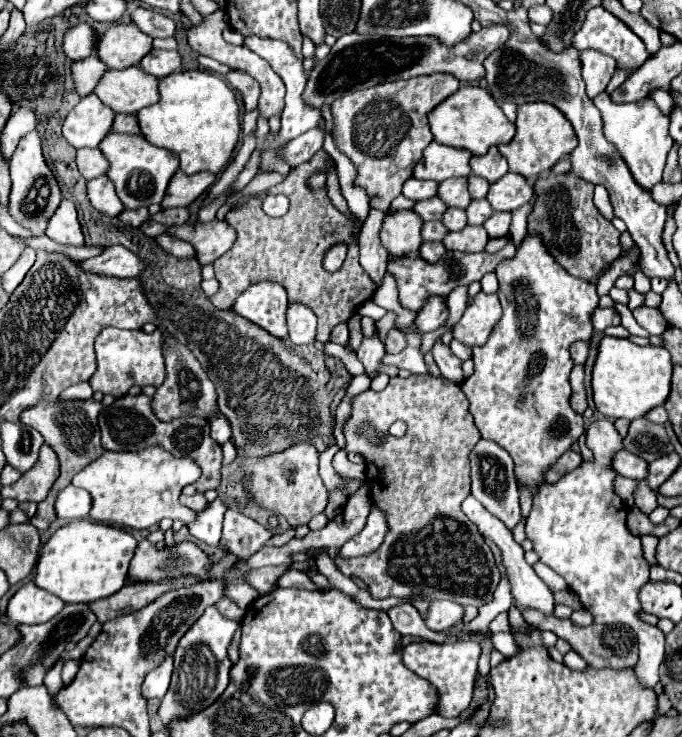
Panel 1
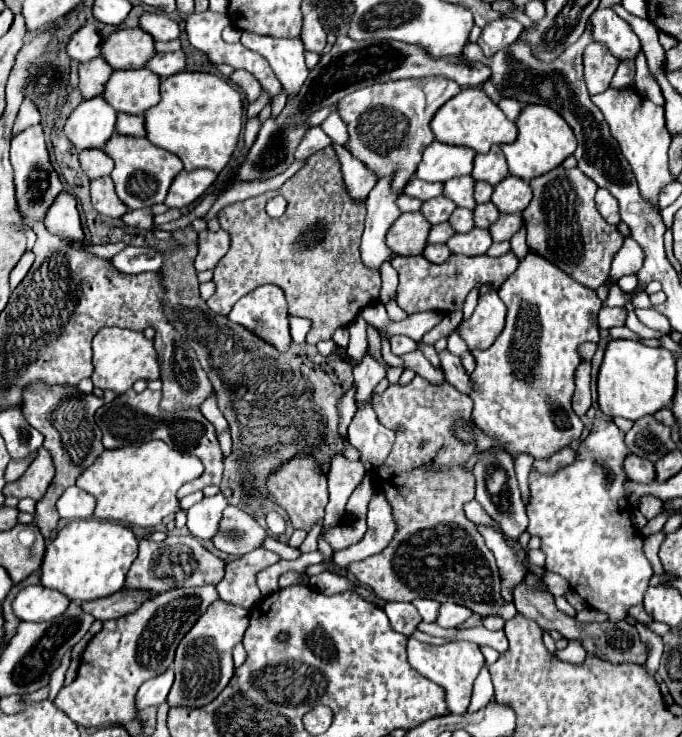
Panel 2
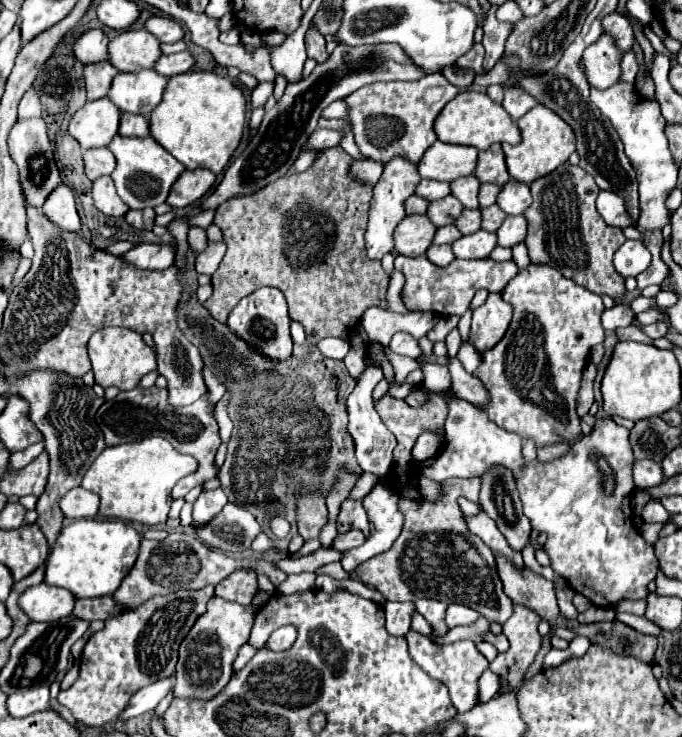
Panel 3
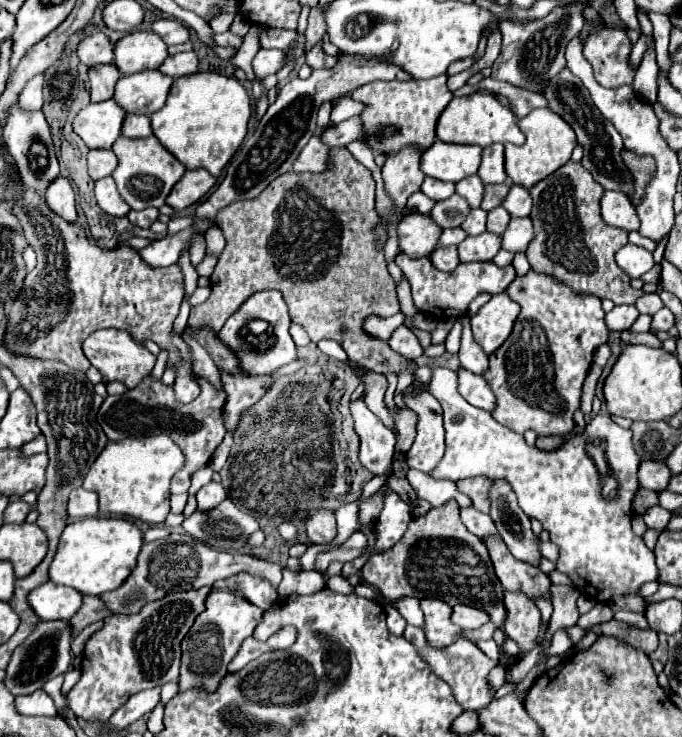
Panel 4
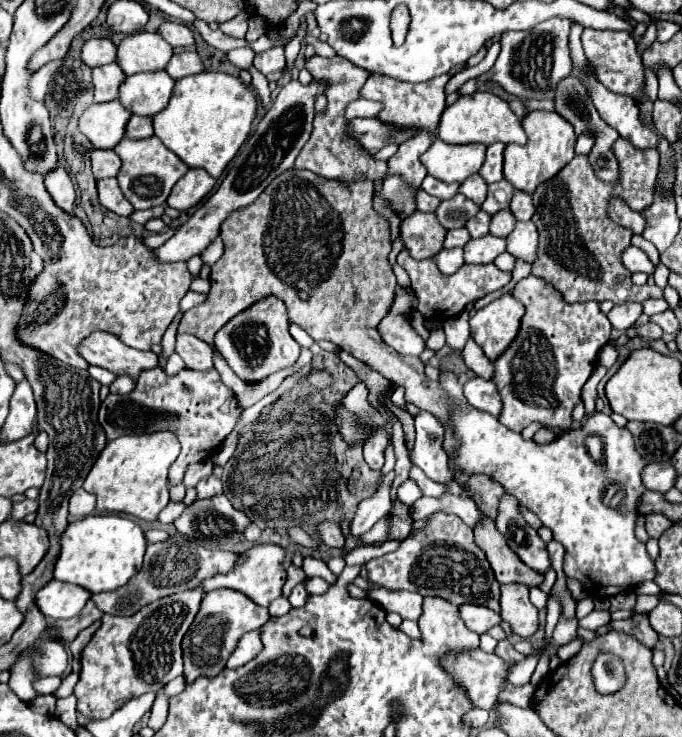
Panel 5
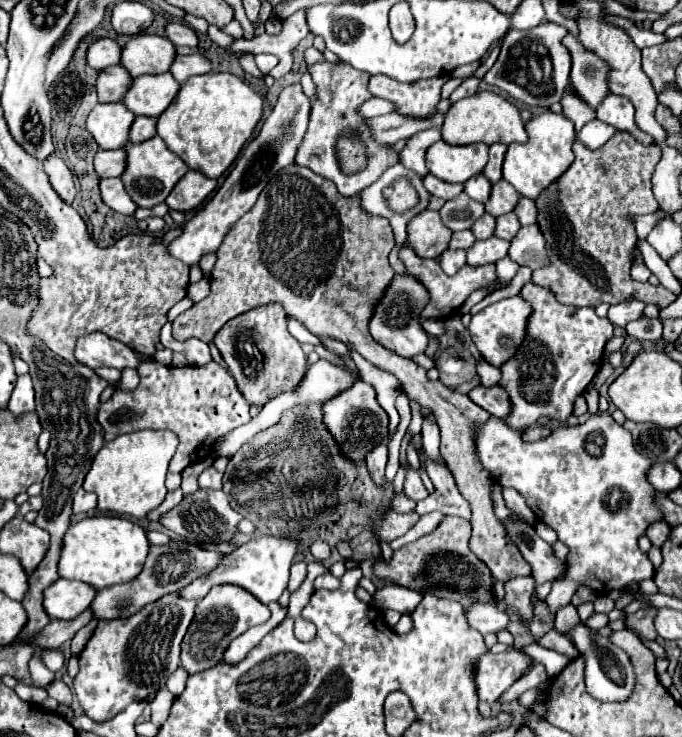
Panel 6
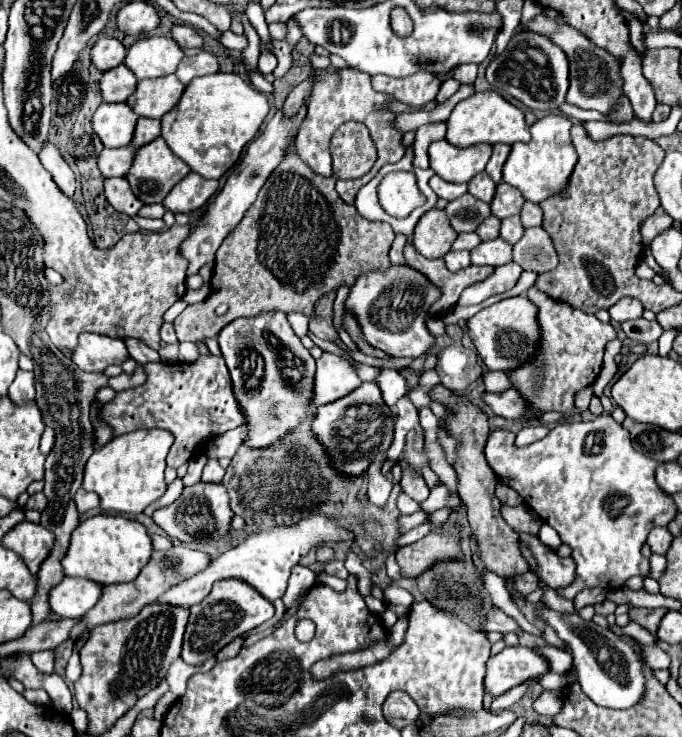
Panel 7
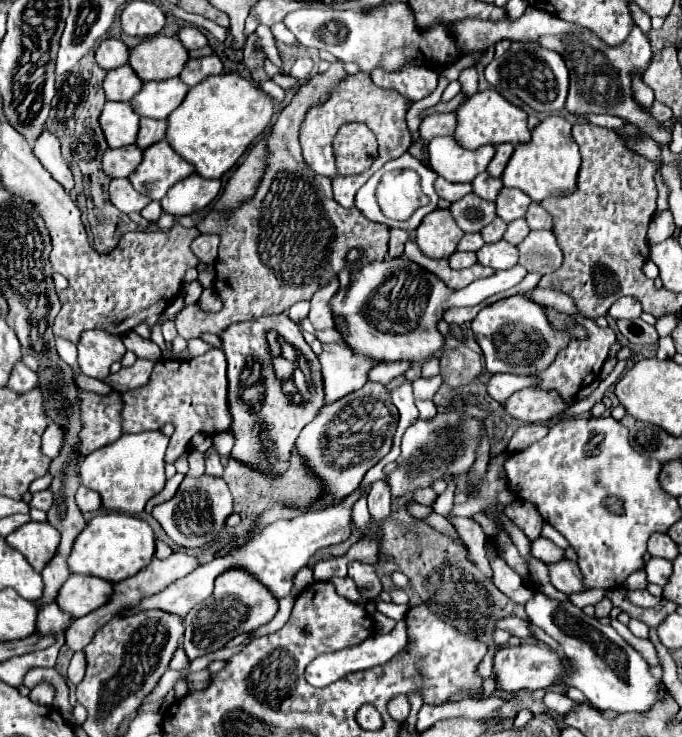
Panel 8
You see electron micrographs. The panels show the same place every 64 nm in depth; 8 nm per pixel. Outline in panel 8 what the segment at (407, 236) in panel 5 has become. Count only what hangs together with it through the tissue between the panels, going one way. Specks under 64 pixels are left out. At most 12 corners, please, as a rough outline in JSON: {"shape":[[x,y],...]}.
{"shape":[[448,210],[426,214],[416,242],[430,258],[454,254],[464,232]]}

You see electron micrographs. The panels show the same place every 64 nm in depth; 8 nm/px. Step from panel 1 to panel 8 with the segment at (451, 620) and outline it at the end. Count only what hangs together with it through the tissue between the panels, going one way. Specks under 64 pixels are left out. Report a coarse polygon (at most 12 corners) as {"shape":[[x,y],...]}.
{"shape":[[504,618],[498,628],[520,640],[532,638],[528,620]]}

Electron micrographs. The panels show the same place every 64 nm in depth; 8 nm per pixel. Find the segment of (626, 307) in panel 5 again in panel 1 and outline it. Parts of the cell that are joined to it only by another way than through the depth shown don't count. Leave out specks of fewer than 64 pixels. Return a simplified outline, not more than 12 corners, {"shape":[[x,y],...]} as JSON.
{"shape":[[596,308],[592,314],[594,330],[618,326],[616,308]]}

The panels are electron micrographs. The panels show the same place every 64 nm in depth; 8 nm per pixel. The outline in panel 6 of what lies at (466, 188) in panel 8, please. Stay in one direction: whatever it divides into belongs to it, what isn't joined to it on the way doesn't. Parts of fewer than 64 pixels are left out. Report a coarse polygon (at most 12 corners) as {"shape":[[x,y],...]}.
{"shape":[[432,174],[424,186],[432,196],[452,200],[464,190],[464,184],[450,184]]}

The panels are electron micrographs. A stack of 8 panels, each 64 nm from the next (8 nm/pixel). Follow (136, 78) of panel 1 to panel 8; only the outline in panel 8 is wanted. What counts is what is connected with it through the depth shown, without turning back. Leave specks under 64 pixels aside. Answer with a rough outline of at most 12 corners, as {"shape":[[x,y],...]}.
{"shape":[[180,78],[144,82],[132,108],[168,118],[190,88]]}

